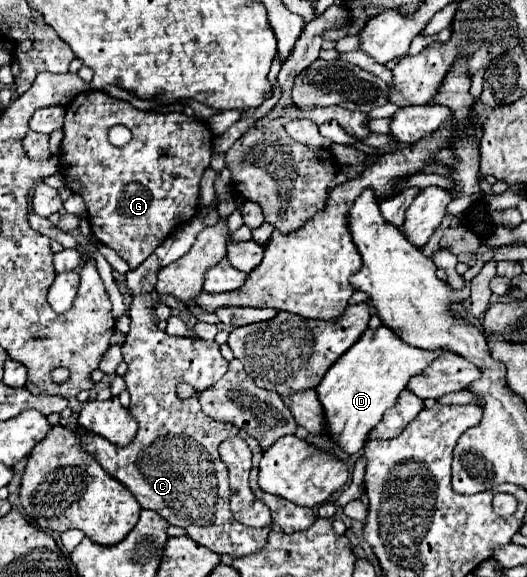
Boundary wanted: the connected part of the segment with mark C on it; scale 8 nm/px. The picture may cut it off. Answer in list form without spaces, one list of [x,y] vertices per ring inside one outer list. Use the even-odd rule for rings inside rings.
[[[195,216],[191,224],[185,224],[179,228],[179,232],[163,240],[163,244],[135,272],[127,272],[127,286],[133,294],[133,304],[129,308],[131,330],[121,352],[123,362],[127,364],[123,378],[131,394],[131,414],[139,424],[135,440],[119,448],[107,440],[101,440],[97,434],[87,434],[87,430],[81,430],[77,436],[81,438],[83,450],[93,454],[101,468],[137,498],[141,508],[155,510],[169,524],[185,528],[189,538],[211,552],[239,558],[253,554],[267,544],[267,528],[247,528],[239,524],[231,516],[227,504],[227,468],[223,468],[217,448],[219,442],[241,434],[241,430],[233,424],[217,422],[205,416],[199,396],[179,400],[175,394],[175,386],[179,382],[191,382],[197,394],[211,388],[227,372],[227,360],[219,354],[219,346],[213,340],[169,336],[157,328],[153,318],[157,272],[163,266],[179,260],[191,248],[195,236],[203,228],[205,224]]]

